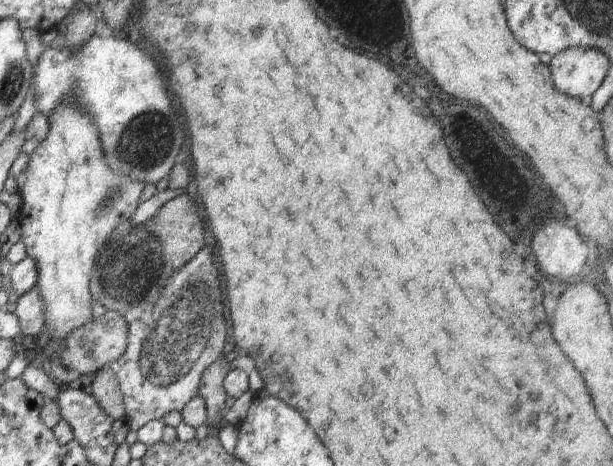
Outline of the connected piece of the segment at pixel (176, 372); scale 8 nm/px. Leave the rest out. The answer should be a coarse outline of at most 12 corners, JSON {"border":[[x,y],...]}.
{"border":[[203,248],[155,304],[125,310],[106,368],[140,430],[199,396],[224,354],[224,299]]}

